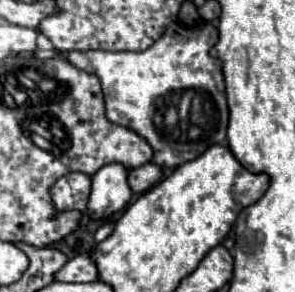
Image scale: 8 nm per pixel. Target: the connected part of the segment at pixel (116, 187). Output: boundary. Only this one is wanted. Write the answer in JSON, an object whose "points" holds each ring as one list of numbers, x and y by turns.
{"points":[[110,163,92,177,92,193,88,201,92,219,108,219,130,203,132,189,128,185,128,171,130,169,122,163]]}

